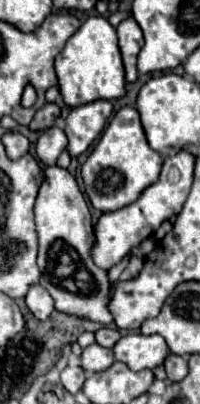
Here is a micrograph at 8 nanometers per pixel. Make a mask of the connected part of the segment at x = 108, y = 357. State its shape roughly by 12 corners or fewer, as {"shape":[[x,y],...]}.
{"shape":[[98,343],[82,351],[82,369],[104,371],[114,363],[112,349]]}

